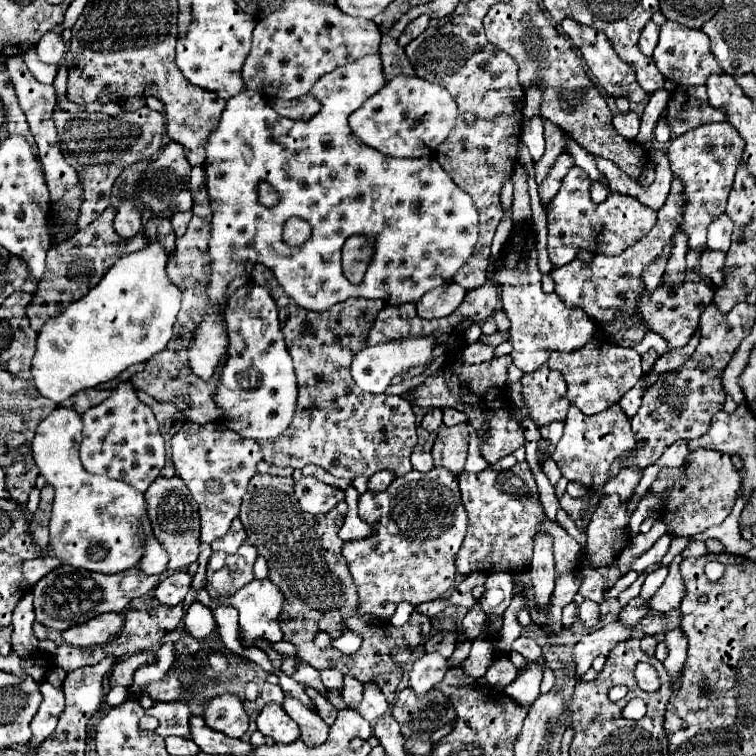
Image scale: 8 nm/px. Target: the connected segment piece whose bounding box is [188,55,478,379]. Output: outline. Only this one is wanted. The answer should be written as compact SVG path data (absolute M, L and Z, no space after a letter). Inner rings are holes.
M372 55L372 57L364 57L360 61L354 61L350 65L344 65L344 67L338 67L326 75L322 75L322 79L318 79L318 83L314 83L314 87L310 89L310 95L314 95L318 101L320 101L320 113L316 113L312 119L308 121L296 121L296 119L288 119L288 117L280 117L276 115L266 99L256 93L256 91L242 91L234 97L228 99L224 111L222 111L222 117L220 117L220 123L216 127L216 131L210 135L210 141L208 141L208 147L206 147L206 163L204 163L204 169L206 169L206 175L208 175L208 181L206 181L206 187L208 187L208 197L210 197L210 207L212 207L212 237L210 237L210 257L212 257L212 275L210 275L210 285L208 285L208 295L210 295L210 309L206 309L206 319L200 323L200 331L198 335L194 337L192 345L190 345L190 367L194 369L194 373L202 379L210 379L210 375L214 373L214 367L218 363L218 359L226 353L228 349L228 333L225 316L218 316L220 311L226 309L226 303L230 299L230 295L242 287L247 285L247 279L250 279L251 272L256 263L264 263L266 267L270 267L274 273L276 273L276 279L278 283L282 285L282 289L304 309L308 311L324 311L326 307L332 307L334 303L340 303L348 297L364 297L364 299L384 299L388 305L402 305L402 303L416 303L426 291L434 289L434 287L442 287L442 283L452 283L456 273L460 271L460 267L466 263L466 259L472 255L472 249L478 241L478 211L476 211L476 205L474 201L470 199L470 195L462 189L458 189L458 185L450 179L450 175L440 167L440 163L436 161L436 157L426 156L420 158L398 158L388 157L388 155L382 155L378 153L376 149L360 143L348 129L346 123L334 123L334 121L348 121L348 115L352 111L356 111L368 97L372 97L384 83L384 75L382 75L382 61L380 61L380 55ZM260 181L266 181L270 183L278 195L280 195L280 201L276 207L264 207L260 201L258 201L258 185ZM290 217L302 217L306 219L310 225L312 225L312 237L308 239L308 243L304 247L288 247L284 241L282 241L282 225L286 219ZM352 235L366 235L366 239L372 241L372 259L370 259L370 267L368 267L368 273L366 273L366 281L362 281L360 285L352 285L344 273L342 273L342 265L340 265L340 249L344 245L344 241Z

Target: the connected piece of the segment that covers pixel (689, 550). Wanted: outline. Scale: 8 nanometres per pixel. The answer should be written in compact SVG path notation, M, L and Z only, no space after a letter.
M690 541L690 545L682 551L682 555L684 557L702 557L702 555L706 555L708 553L708 549L706 549L706 543L704 541Z

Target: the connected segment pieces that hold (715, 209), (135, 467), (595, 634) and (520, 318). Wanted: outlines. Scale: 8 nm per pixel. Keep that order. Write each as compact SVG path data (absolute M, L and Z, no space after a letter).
M726 121L706 123L670 141L670 147L668 147L670 169L672 169L672 175L680 179L684 185L682 223L678 229L688 237L690 249L704 249L708 225L720 213L724 213L726 199L732 189L732 179L734 179L744 147L746 143L742 143L742 135L738 135L738 131L734 131L734 127L730 127L730 123Z
M130 381L120 383L106 401L88 409L82 415L82 421L84 439L80 445L80 461L84 469L126 481L146 493L148 485L160 475L160 469L166 463L166 449L152 409L136 397Z
M608 623L604 627L592 629L590 633L582 635L582 639L574 645L574 651L572 651L574 679L580 679L590 669L594 657L608 655L614 643L620 643L626 639L630 639L630 629L620 623Z
M526 259L526 279L520 285L504 285L500 299L502 309L510 319L508 343L512 345L512 361L518 369L530 373L546 363L546 351L574 351L594 337L594 321L578 307L566 307L556 293L544 293L540 285L540 271L536 259Z

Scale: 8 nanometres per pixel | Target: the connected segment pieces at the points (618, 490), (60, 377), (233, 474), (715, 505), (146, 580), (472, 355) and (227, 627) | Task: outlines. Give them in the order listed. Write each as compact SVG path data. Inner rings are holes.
M614 403L614 407L608 407L598 415L584 415L578 407L570 405L564 423L566 423L564 435L558 441L556 451L552 453L552 459L562 471L562 477L584 485L588 491L598 493L602 497L618 495L622 501L626 501L632 495L632 491L638 487L642 479L642 469L620 467L618 475L612 475L610 471L614 463L620 463L622 459L630 459L630 455L634 455L636 451L630 419L622 415L622 409L618 407L618 403Z
M150 241L142 251L118 259L100 283L82 299L68 303L62 315L46 319L32 359L32 377L40 395L66 401L76 391L106 383L126 367L148 361L168 345L180 309L180 291L166 275L168 259L162 243Z
M222 421L196 425L184 423L182 429L170 439L172 445L172 463L176 475L188 485L194 501L200 509L202 521L202 543L212 543L230 531L232 521L238 517L240 501L248 491L250 479L256 475L256 465L262 461L260 445L248 439L242 439L238 433L230 431Z
M696 449L690 451L686 465L678 468L662 468L648 495L660 497L656 517L666 523L670 537L694 537L704 529L722 523L728 517L728 513L734 507L738 489L740 489L740 473L736 471L726 453Z
M60 565L34 585L36 621L52 629L66 631L68 629L66 623L74 627L106 611L116 611L116 613L124 611L128 603L132 603L136 597L148 595L158 583L160 583L160 575L142 575L142 569L136 567L118 575L102 575L102 573L76 569L70 565Z
M484 343L466 345L464 351L462 351L462 363L466 363L466 365L490 361L492 357L494 357L494 347L488 347L488 345L484 345Z
M220 607L214 609L214 619L220 627L220 637L224 641L224 645L232 651L232 653L242 653L242 645L238 643L238 611L230 609L230 607Z

